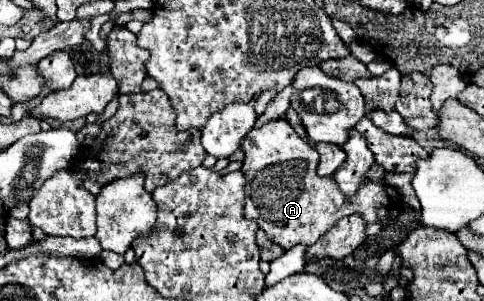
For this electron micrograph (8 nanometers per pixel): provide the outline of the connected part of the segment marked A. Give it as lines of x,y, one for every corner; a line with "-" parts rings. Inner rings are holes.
286,119
268,121
262,127
254,127
244,137
240,147
244,151
242,173
246,177
244,217
256,221
258,227
266,233
266,237
286,251
292,249
294,245
314,245
326,233
326,229
330,229
336,221
340,221
342,217
352,215
352,213
362,215
366,225
380,223
384,227
388,223
392,223
400,213
400,207
402,207
400,193
396,187
388,185
386,181
376,183
376,181
364,179
364,185
360,185
360,189
352,197
344,197
344,193
340,193
340,187
336,185
334,177
320,177
316,173
316,149
312,145
308,145
302,137
298,137
298,133
290,127
290,123

